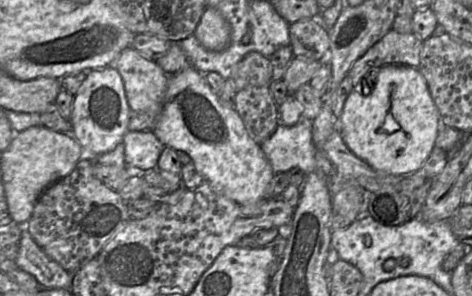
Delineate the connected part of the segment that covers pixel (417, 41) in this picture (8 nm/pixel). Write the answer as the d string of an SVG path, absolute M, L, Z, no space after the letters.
M391 29L384 37L370 47L363 56L352 64L348 76L351 79L353 89L362 93L359 82L372 71L385 65L407 65L419 68L422 44L423 41L414 32L403 34Z

